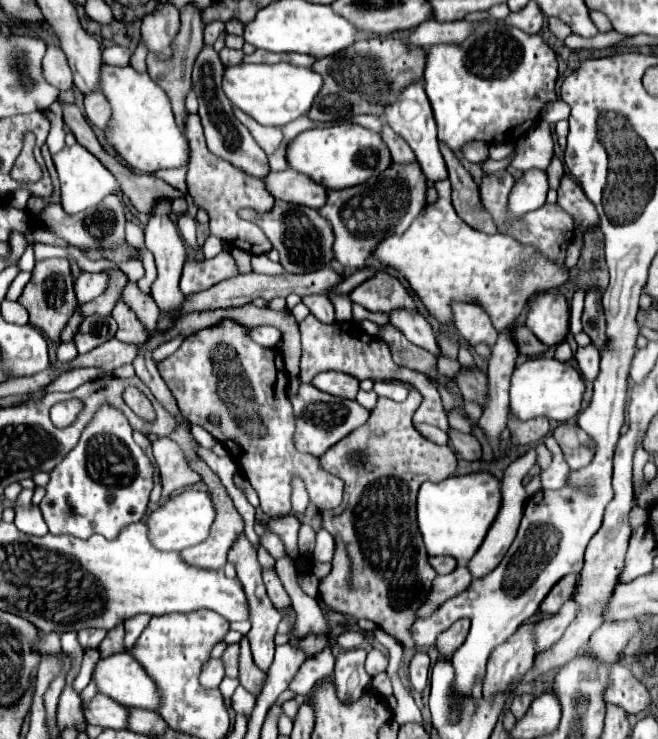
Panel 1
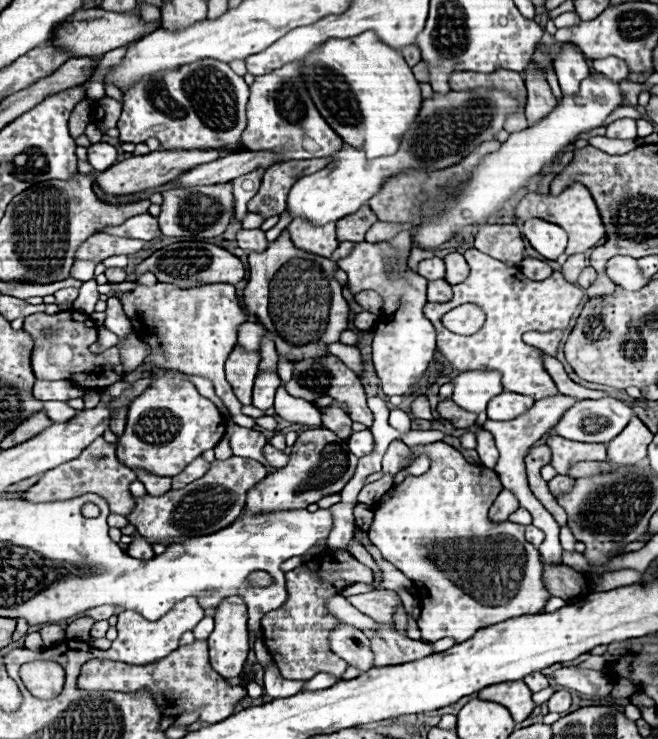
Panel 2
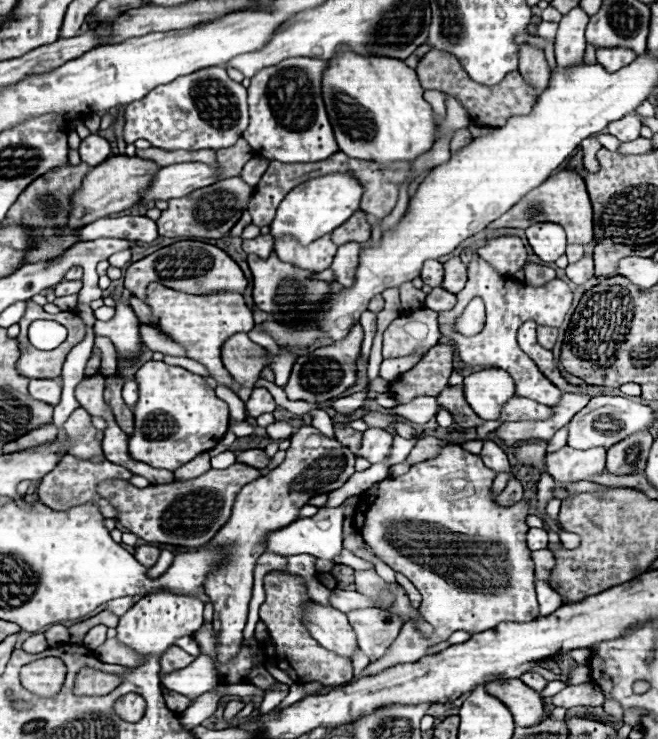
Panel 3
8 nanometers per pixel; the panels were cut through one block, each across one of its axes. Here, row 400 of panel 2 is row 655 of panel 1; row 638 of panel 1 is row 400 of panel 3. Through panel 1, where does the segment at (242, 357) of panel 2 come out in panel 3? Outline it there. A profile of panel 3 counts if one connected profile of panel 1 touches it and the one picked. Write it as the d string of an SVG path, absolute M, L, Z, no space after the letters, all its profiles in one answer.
M246 332L234 334L222 346L222 362L230 372L230 376L240 384L240 390L236 394L242 398L242 402L250 398L252 388L260 378L260 370L268 364L268 362L262 362L264 356L266 356L266 350L254 344Z

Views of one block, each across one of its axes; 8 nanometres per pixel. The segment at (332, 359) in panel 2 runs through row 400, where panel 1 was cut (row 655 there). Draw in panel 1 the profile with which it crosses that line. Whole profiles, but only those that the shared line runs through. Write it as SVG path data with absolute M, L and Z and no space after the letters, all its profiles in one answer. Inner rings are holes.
M308 636L308 638L300 640L298 646L300 646L300 648L308 654L308 658L310 658L310 656L314 656L314 652L322 652L322 650L328 646L328 640L326 640L326 636ZM348 650L336 656L334 684L338 688L338 700L358 700L362 692L370 688L372 678L364 670L366 650Z

